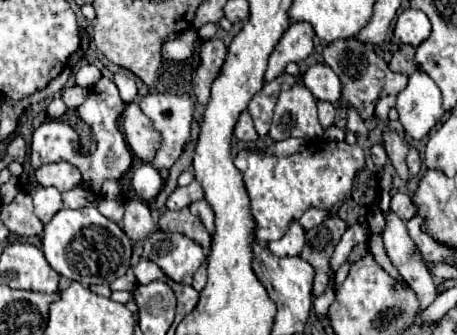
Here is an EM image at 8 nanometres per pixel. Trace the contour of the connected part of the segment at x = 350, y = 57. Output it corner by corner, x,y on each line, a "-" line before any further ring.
354,38
336,40
330,46
326,46
324,48
324,60
342,80
342,100
340,102
348,100
350,104
354,104
364,120
374,116
376,102
382,94
400,94
404,90
404,86
408,84
406,74
390,72
388,66
384,62
380,62
380,58
376,54
362,54
362,44

